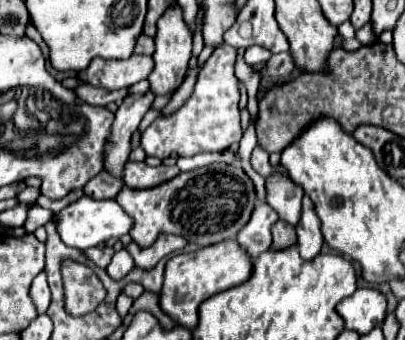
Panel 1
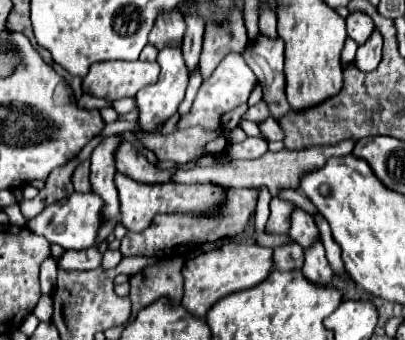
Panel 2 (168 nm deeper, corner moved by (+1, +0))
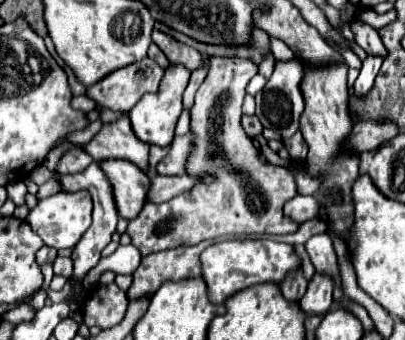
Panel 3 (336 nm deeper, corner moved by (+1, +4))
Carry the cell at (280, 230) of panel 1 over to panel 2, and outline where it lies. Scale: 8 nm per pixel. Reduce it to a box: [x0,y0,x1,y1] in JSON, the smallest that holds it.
[273,241,303,271]

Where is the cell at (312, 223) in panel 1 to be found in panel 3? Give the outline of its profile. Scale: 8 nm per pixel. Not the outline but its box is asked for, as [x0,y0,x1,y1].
[299,273,333,315]

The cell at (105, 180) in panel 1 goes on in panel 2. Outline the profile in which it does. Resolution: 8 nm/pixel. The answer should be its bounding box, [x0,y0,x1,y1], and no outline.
[73,161,91,193]

